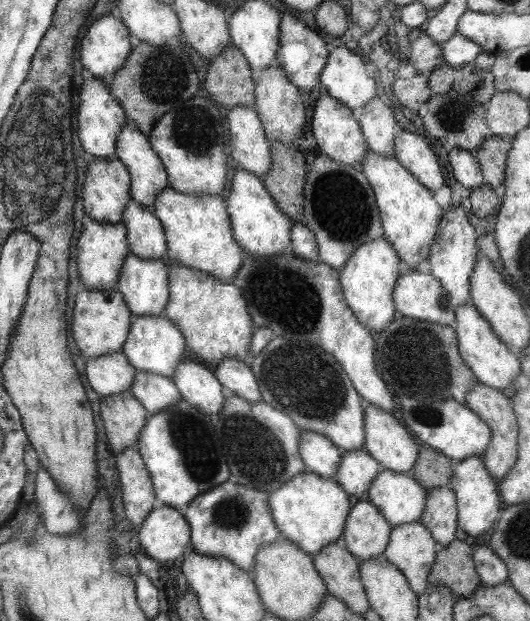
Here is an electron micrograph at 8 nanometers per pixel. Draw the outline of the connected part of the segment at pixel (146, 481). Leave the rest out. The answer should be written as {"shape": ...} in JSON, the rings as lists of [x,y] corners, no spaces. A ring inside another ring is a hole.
{"shape":[[[136,445],[114,456],[126,519],[132,527],[138,529],[153,511],[156,494],[153,491],[152,478]]]}

